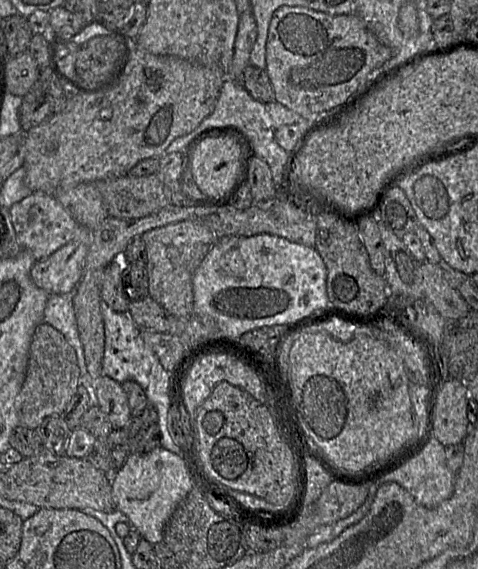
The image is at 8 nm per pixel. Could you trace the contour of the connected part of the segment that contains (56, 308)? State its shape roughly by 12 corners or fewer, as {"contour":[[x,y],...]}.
{"contour":[[73,293],[49,295],[43,320],[74,348],[83,382],[87,367]]}

